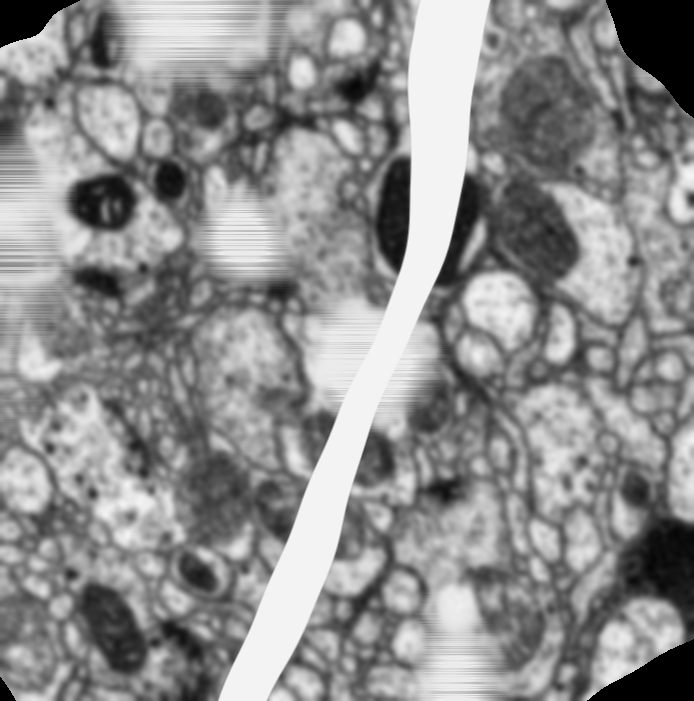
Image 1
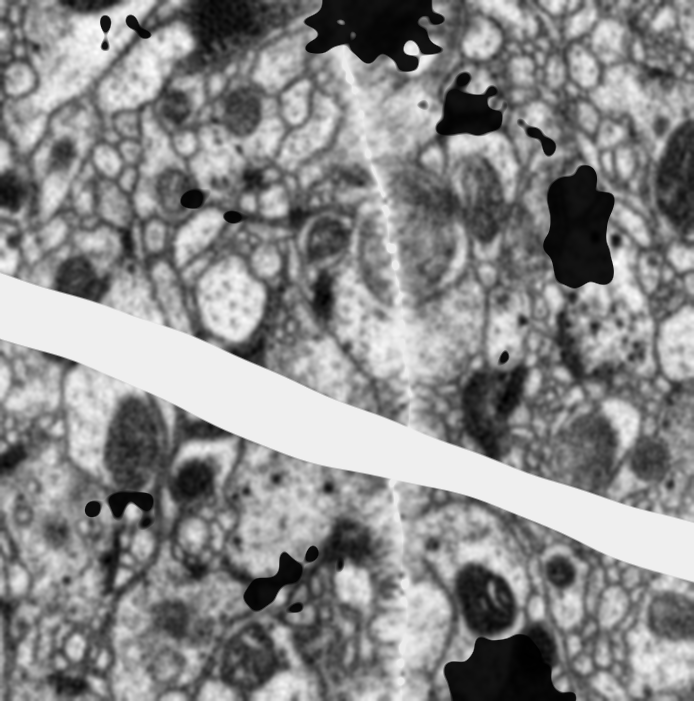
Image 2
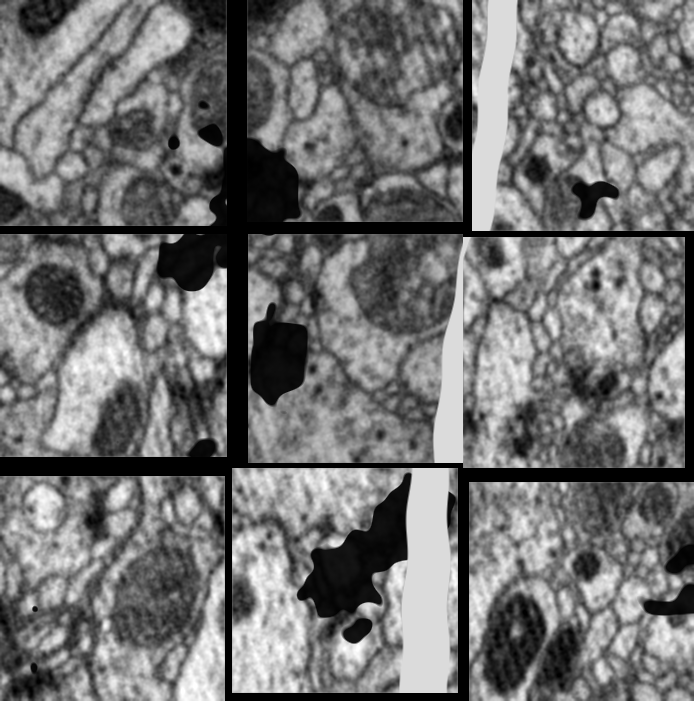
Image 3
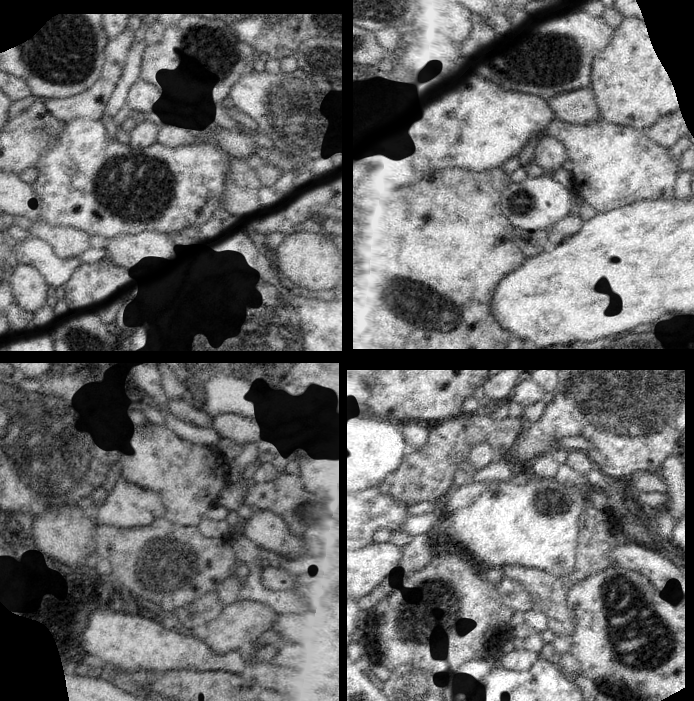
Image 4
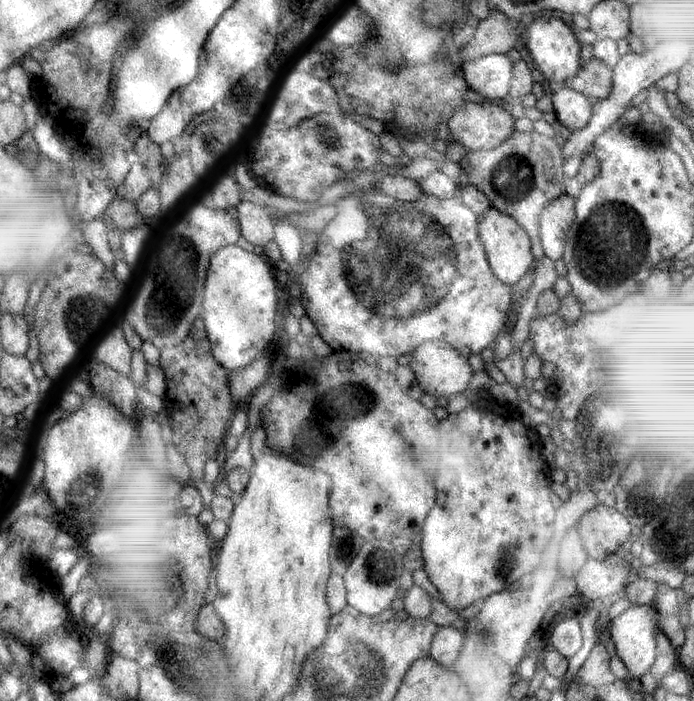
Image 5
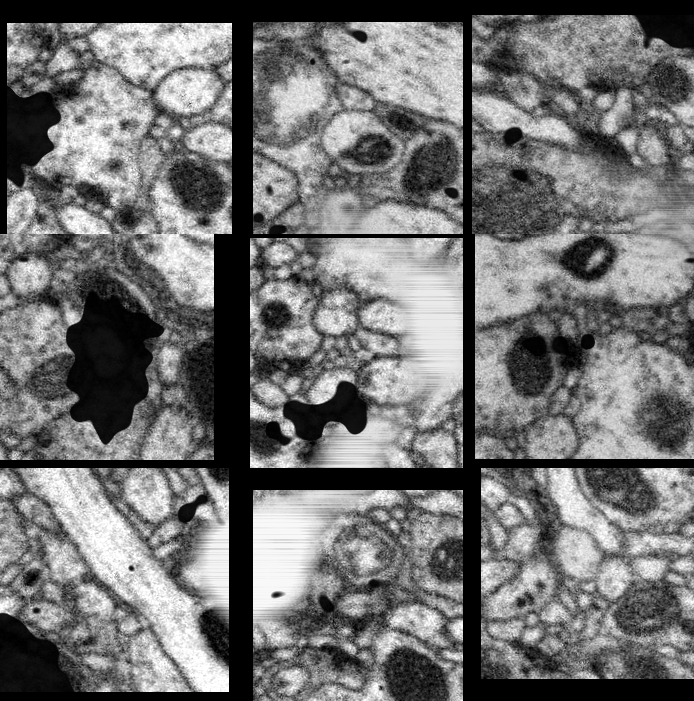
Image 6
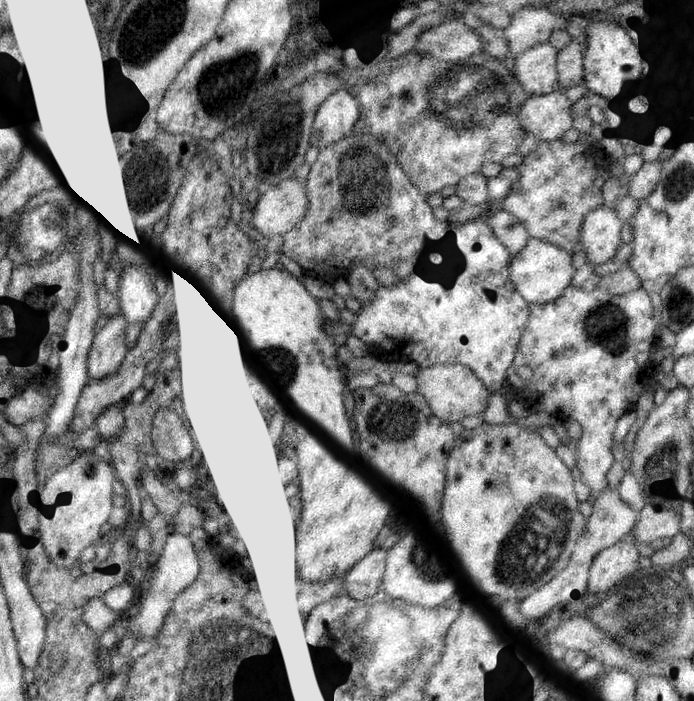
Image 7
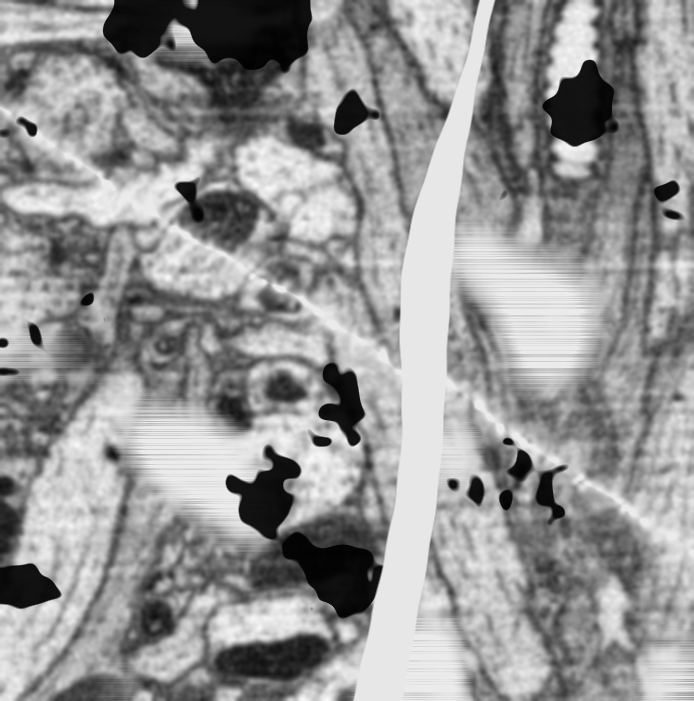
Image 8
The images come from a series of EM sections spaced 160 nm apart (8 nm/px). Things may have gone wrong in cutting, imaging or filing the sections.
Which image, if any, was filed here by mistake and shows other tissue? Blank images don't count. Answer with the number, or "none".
8

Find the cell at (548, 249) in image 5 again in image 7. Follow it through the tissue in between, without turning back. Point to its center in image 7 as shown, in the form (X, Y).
(602, 229)

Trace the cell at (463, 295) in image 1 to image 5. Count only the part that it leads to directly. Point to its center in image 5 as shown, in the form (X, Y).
(241, 304)

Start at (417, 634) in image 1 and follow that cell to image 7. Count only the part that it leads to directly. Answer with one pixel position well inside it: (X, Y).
(536, 65)

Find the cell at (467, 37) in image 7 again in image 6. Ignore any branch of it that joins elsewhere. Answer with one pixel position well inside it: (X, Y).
(166, 446)

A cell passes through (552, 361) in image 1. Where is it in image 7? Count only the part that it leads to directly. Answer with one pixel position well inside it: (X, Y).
(280, 208)

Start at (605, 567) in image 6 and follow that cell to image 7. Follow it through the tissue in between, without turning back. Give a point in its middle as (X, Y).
(655, 522)

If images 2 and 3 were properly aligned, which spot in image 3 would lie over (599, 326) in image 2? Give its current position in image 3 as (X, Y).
(595, 360)

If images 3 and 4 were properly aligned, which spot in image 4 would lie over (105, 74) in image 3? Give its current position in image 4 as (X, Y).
(196, 677)

